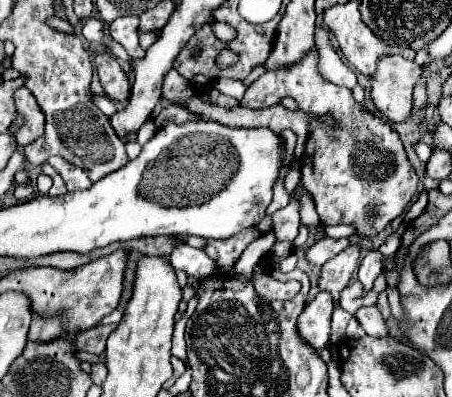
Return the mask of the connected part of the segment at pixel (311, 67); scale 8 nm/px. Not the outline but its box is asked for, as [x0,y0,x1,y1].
[240,46,418,238]

